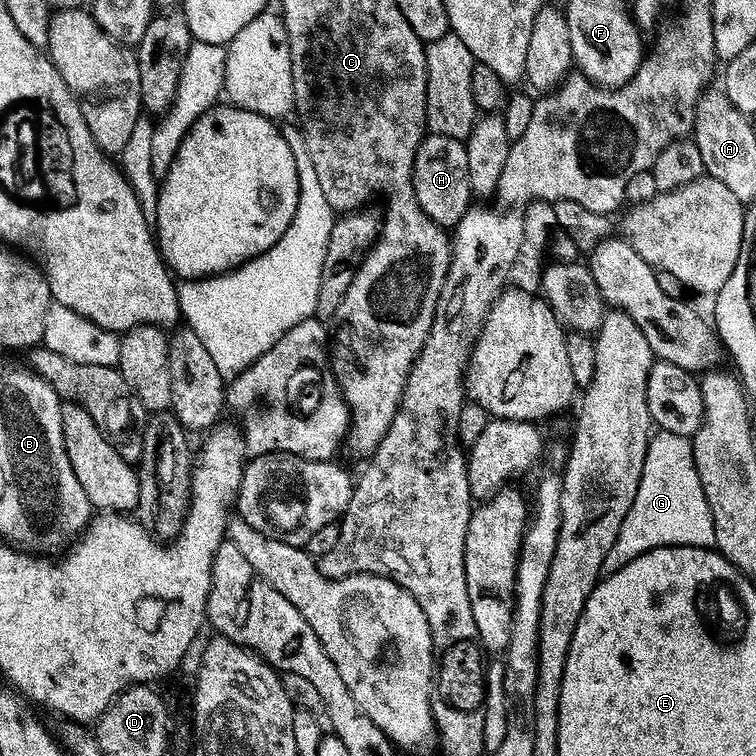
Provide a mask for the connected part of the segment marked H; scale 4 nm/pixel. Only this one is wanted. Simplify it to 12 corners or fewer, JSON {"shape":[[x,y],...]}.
{"shape":[[425,135],[418,206],[446,230],[473,203],[464,144]]}

